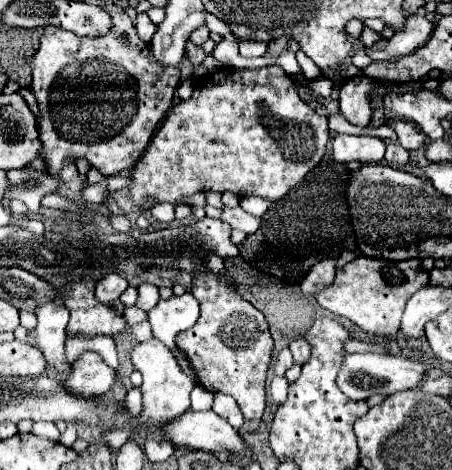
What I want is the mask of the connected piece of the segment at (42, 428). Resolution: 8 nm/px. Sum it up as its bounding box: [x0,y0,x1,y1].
[32,422,60,442]

